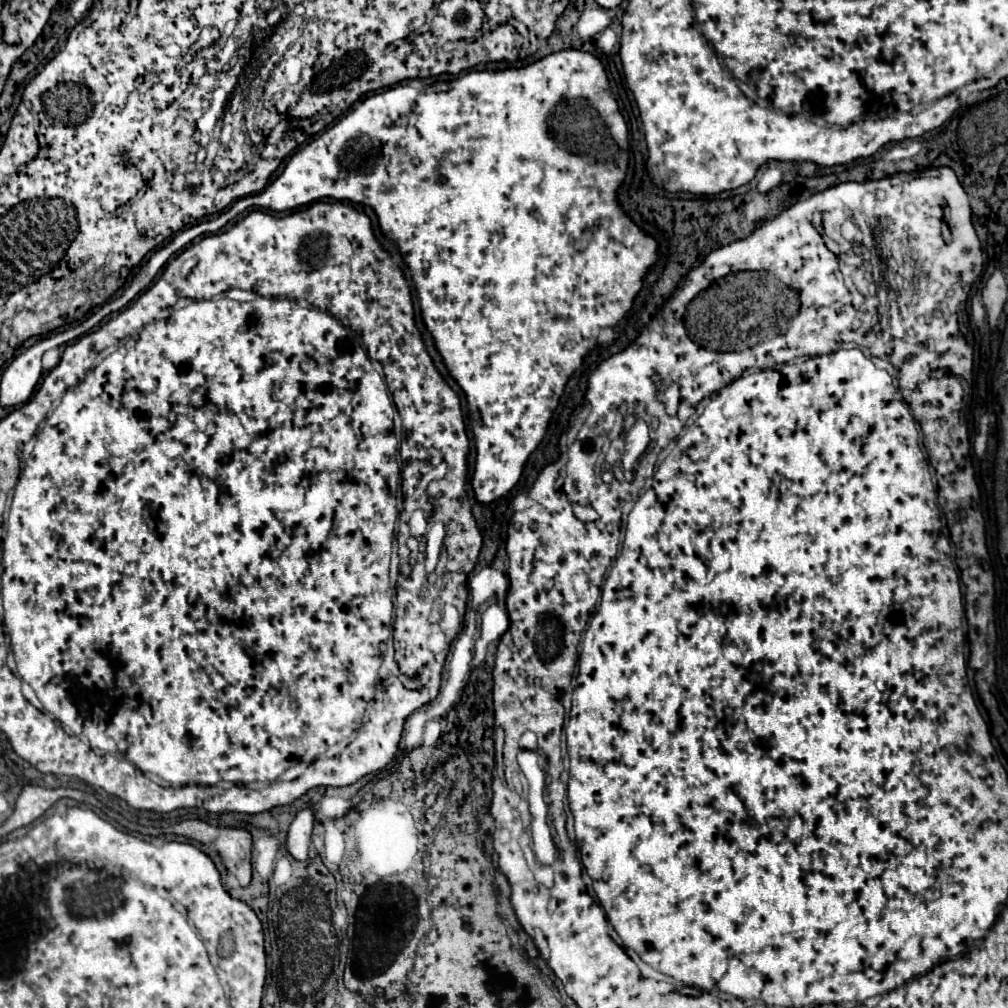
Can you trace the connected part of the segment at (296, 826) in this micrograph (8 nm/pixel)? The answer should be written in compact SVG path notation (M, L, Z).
M310 808L300 810L294 818L294 822L290 824L288 838L286 838L286 846L296 860L306 860L308 858L312 828L314 828L314 812Z

